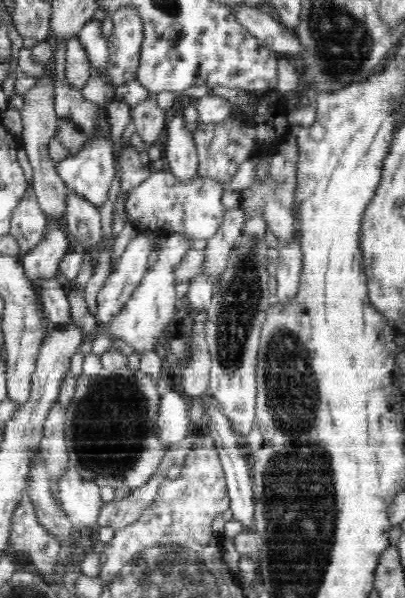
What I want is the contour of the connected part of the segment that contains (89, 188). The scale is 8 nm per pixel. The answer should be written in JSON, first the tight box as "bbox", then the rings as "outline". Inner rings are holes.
{"bbox":[55,134,115,209],"outline":[[[97,134],[89,145],[84,146],[80,153],[65,157],[55,164],[57,173],[63,179],[68,190],[75,191],[80,198],[91,202],[95,208],[100,209],[108,200],[109,188],[115,176],[115,157],[112,140],[104,134]]]}

